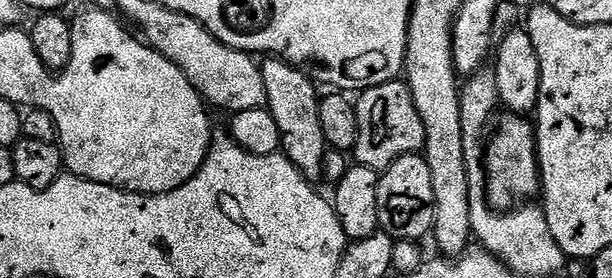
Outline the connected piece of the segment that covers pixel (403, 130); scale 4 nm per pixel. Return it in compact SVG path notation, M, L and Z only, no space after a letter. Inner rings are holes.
M399 79L386 82L382 86L363 89L360 100L355 101L358 114L358 142L354 149L355 163L373 168L378 173L403 156L423 153L426 130L422 118L418 118L418 106L410 94L407 83ZM356 156L356 157L355 157Z

